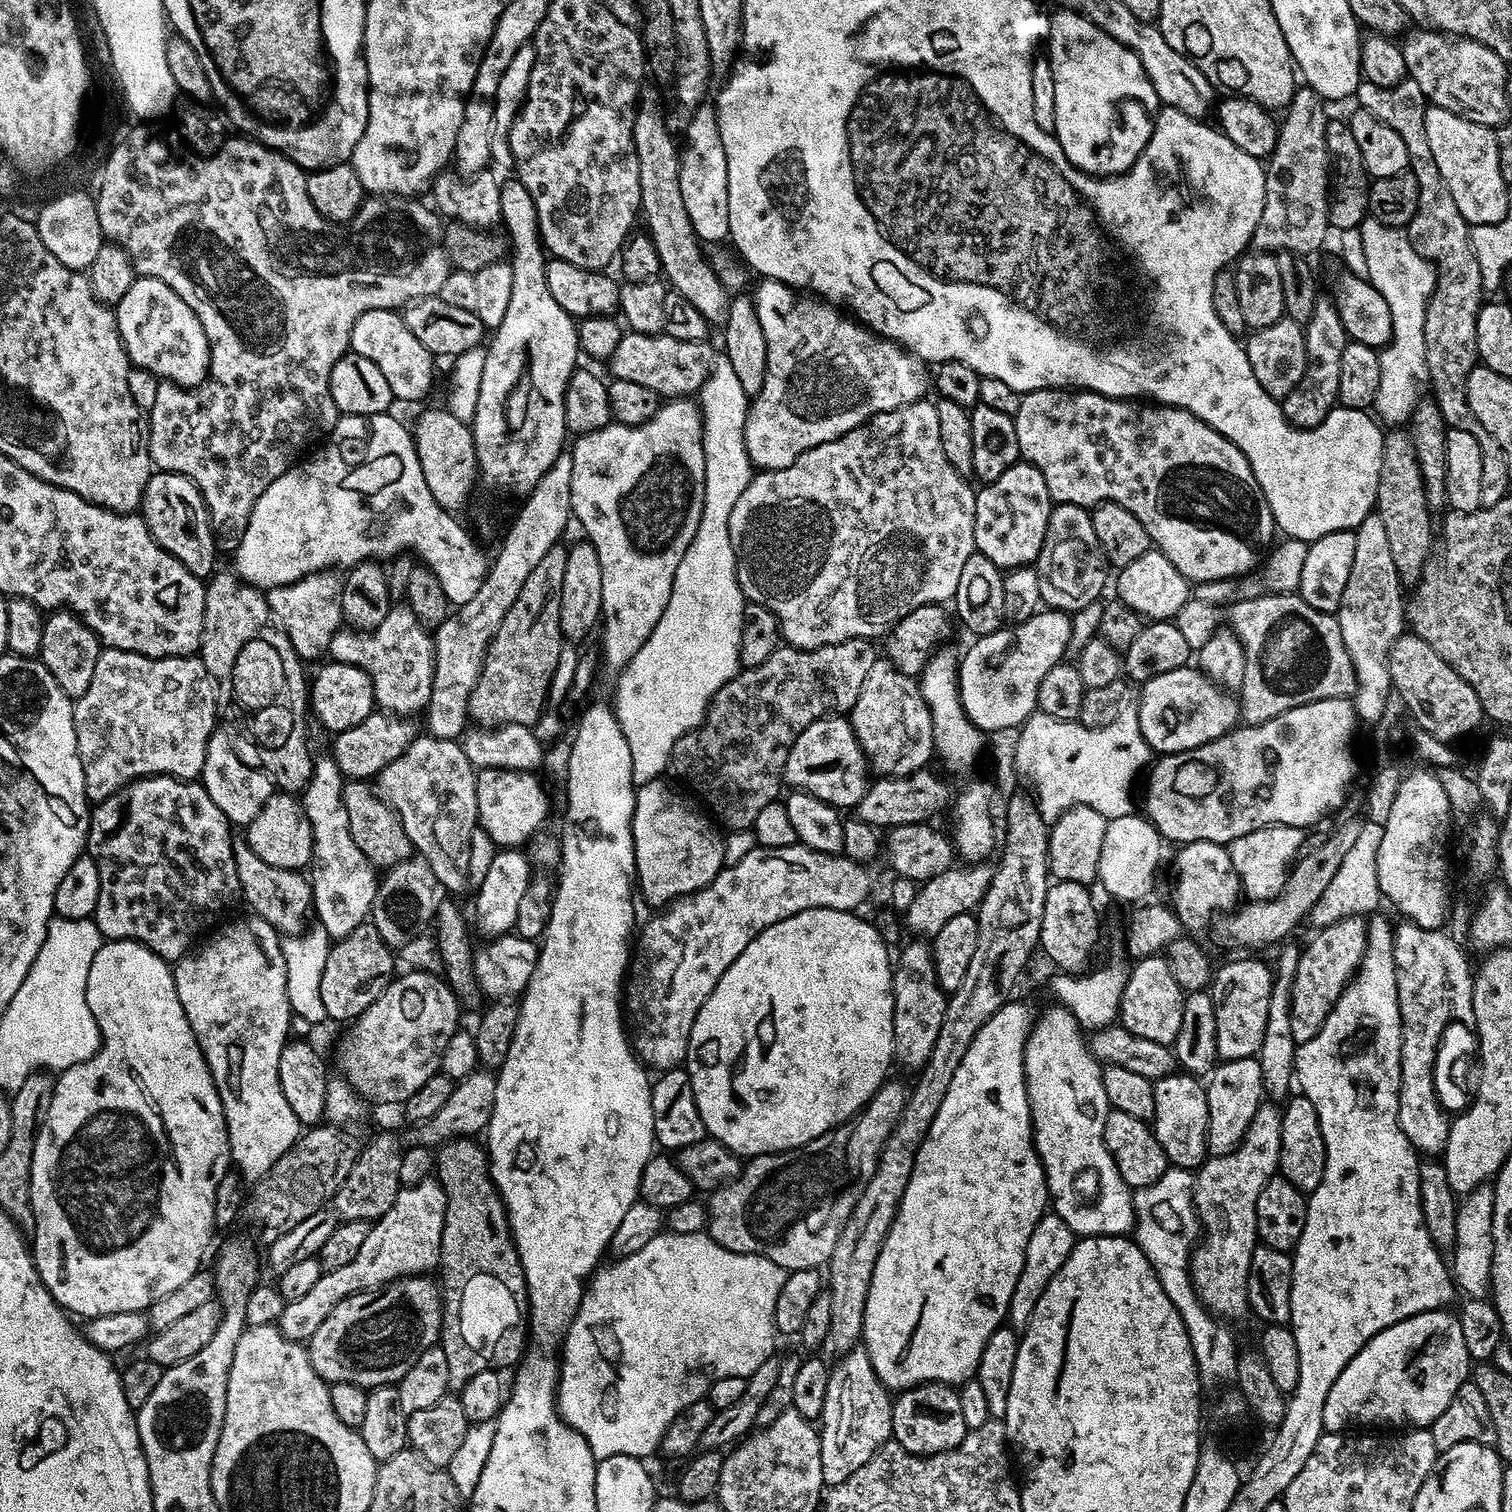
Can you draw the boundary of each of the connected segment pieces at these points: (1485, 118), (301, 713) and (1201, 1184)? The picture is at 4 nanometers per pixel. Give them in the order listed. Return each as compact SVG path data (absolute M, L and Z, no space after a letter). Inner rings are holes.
M1427 26L1421 29L1421 32L1412 32L1405 40L1402 40L1400 49L1406 58L1407 79L1418 82L1425 101L1429 105L1450 110L1455 116L1465 116L1470 122L1489 126L1503 124L1506 119L1504 111L1507 110L1509 104L1504 95L1505 60L1498 54L1494 54L1490 46L1482 46L1482 42L1472 40L1469 36L1454 36Z
M217 571L207 581L204 590L204 629L198 655L203 660L208 673L218 682L222 678L227 678L228 674L236 668L236 652L240 652L244 646L248 646L252 642L270 642L270 644L278 646L278 650L284 658L284 664L288 670L288 680L292 684L292 690L296 692L296 704L302 704L298 708L296 724L294 724L294 736L296 736L300 718L310 718L310 684L306 676L304 680L305 665L296 655L294 646L283 628L272 619L267 595L261 589L240 579L235 571Z
M1275 1103L1261 1104L1240 1145L1230 1154L1208 1156L1194 1176L1192 1200L1196 1203L1202 1239L1192 1249L1192 1285L1205 1308L1228 1322L1247 1317L1250 1312L1248 1275L1250 1258L1254 1258L1254 1250L1258 1247L1258 1194L1262 1194L1262 1186L1266 1186L1269 1178L1277 1175L1280 1166L1280 1113Z

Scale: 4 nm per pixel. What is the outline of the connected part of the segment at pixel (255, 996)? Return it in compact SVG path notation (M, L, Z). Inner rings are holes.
M255 914L247 915L229 924L221 923L204 945L201 943L181 956L172 968L172 977L178 1002L182 1002L182 1010L194 1030L194 1038L206 1058L220 1095L232 1164L245 1181L255 1182L261 1180L270 1166L274 1166L274 1162L296 1144L302 1135L302 1125L290 1102L286 1102L286 1094L280 1085L278 1058L290 1039L288 1023L294 1020L286 994L286 962L280 945L282 936L274 926L270 926L270 922Z

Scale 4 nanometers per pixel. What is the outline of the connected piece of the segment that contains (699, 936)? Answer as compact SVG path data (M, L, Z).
M799 842L781 848L757 846L750 850L750 854L746 854L746 858L742 858L742 862L721 868L702 890L681 896L663 910L657 911L656 917L641 932L639 929L622 989L626 1031L633 1052L649 1069L681 1067L688 1059L690 1030L694 1030L694 1018L698 1018L702 1002L710 998L722 974L726 974L726 970L730 970L730 966L740 959L750 942L754 942L762 930L774 926L774 922L782 922L782 918L790 918L802 910L829 908L851 913L859 909L856 907L872 892L872 876L868 871L865 865L851 860L849 856L822 854Z

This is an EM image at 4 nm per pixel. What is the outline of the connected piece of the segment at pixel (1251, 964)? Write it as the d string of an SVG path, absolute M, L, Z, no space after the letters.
M1232 960L1215 969L1210 985L1210 995L1214 1002L1214 1031L1218 1034L1218 1057L1221 1061L1237 1060L1256 1056L1266 1034L1266 1018L1270 1014L1270 994L1272 993L1273 969L1260 960Z

